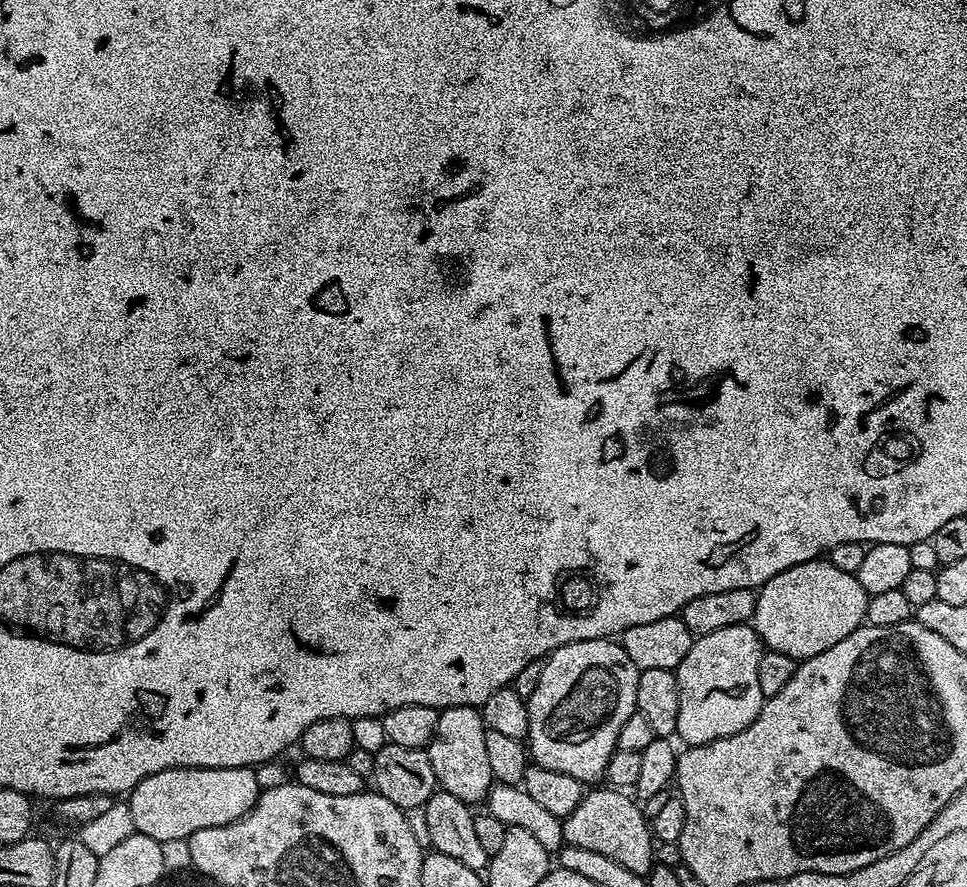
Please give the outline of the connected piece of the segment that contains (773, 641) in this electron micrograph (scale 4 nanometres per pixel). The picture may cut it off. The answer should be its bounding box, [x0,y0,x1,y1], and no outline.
[750,558,868,662]

